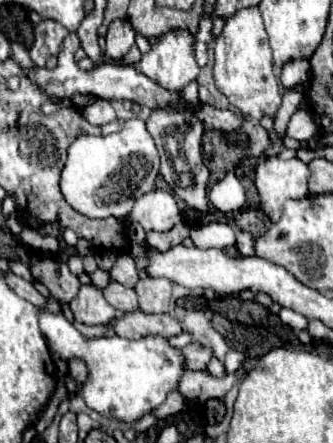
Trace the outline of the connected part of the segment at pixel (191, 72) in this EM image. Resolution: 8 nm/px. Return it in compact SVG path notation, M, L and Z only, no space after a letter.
M171 30L163 34L161 40L143 54L137 68L159 86L181 92L199 74L199 66L193 58L191 34L187 30Z

